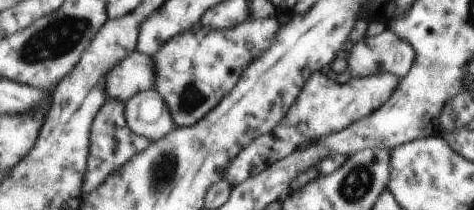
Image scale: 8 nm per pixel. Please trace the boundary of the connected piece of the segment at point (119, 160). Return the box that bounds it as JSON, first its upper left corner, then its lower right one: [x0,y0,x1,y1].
[84,98,150,193]

